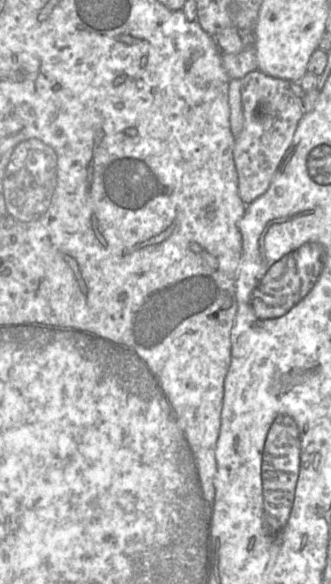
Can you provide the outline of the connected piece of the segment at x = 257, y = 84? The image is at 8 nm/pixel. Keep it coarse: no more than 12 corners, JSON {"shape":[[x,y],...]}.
{"shape":[[241,79],[239,196],[267,191],[305,114],[298,82]]}

